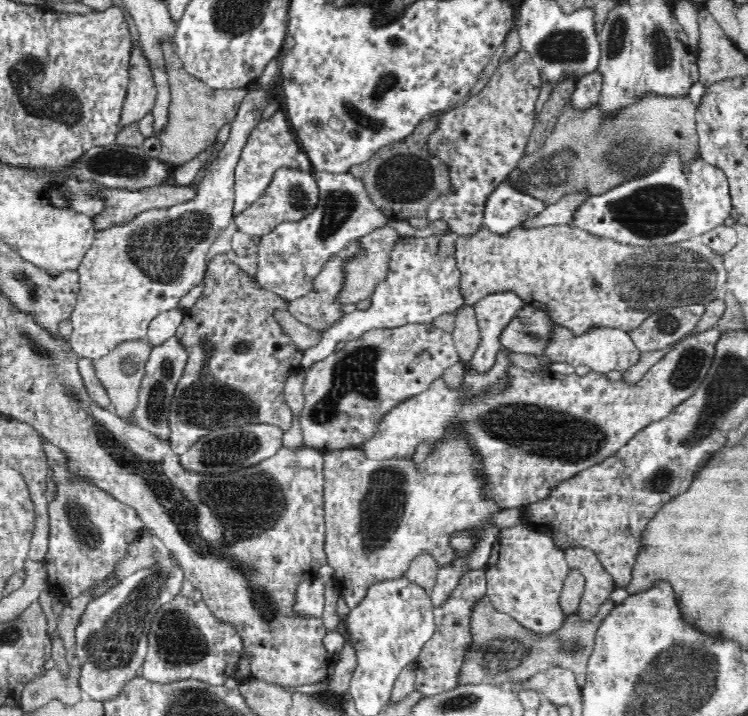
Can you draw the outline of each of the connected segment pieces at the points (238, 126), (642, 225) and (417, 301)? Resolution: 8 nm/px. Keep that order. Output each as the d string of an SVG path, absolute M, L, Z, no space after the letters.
M280 54L272 59L254 84L247 88L247 95L242 100L235 120L232 121L230 137L204 172L200 184L194 187L197 196L191 202L167 209L152 209L138 214L135 219L127 223L120 223L103 231L95 231L94 242L77 269L79 291L74 310L69 316L73 326L69 344L79 357L96 360L106 356L126 340L147 340L146 331L154 317L176 309L182 297L200 284L206 270L205 257L208 256L210 246L214 244L218 234L228 228L228 224L233 220L236 166L247 139L255 126L260 124L261 114L271 99L274 80L279 76L281 69L279 56Z
M666 152L660 170L648 176L626 177L620 185L592 196L579 208L576 222L570 226L632 247L653 248L698 239L731 216L731 186L726 172L711 162L696 162L688 178L680 168L680 158Z
M432 235L426 237L400 237L399 241L390 251L390 264L388 264L388 274L386 278L376 285L371 296L369 308L365 310L355 309L353 312L345 314L337 323L334 323L327 331L324 331L320 342L303 351L301 358L301 368L308 368L314 361L321 360L322 357L332 353L332 348L340 340L349 340L357 337L365 332L366 329L372 328L398 328L405 324L430 324L434 320L434 316L440 314L448 314L448 312L456 313L465 305L464 296L460 295L457 285L460 284L460 271L457 269L455 256L438 257L435 253L437 238Z

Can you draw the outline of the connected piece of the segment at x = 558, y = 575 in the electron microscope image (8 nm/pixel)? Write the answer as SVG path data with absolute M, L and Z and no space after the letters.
M521 520L505 525L492 544L488 564L484 566L486 595L496 610L508 614L532 635L546 639L558 632L567 618L559 596L568 573L568 561L554 537L528 527Z

